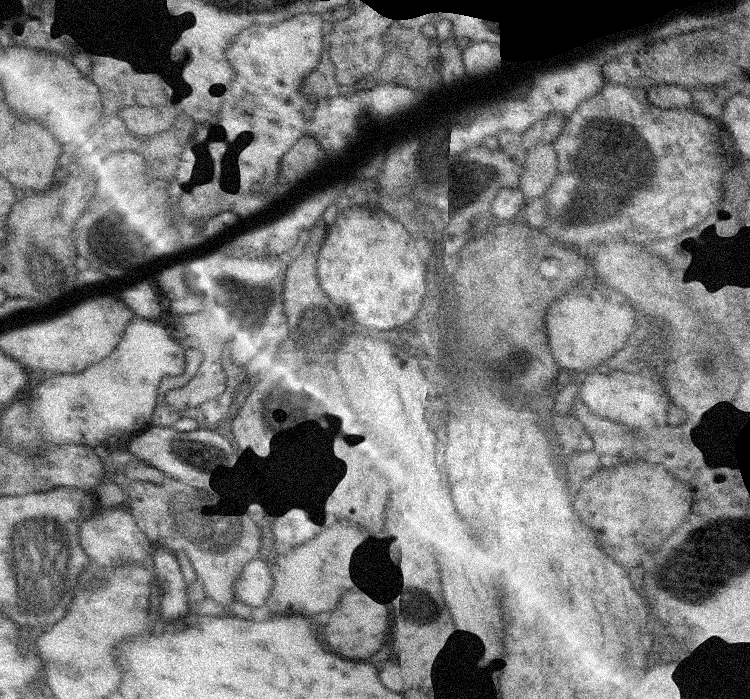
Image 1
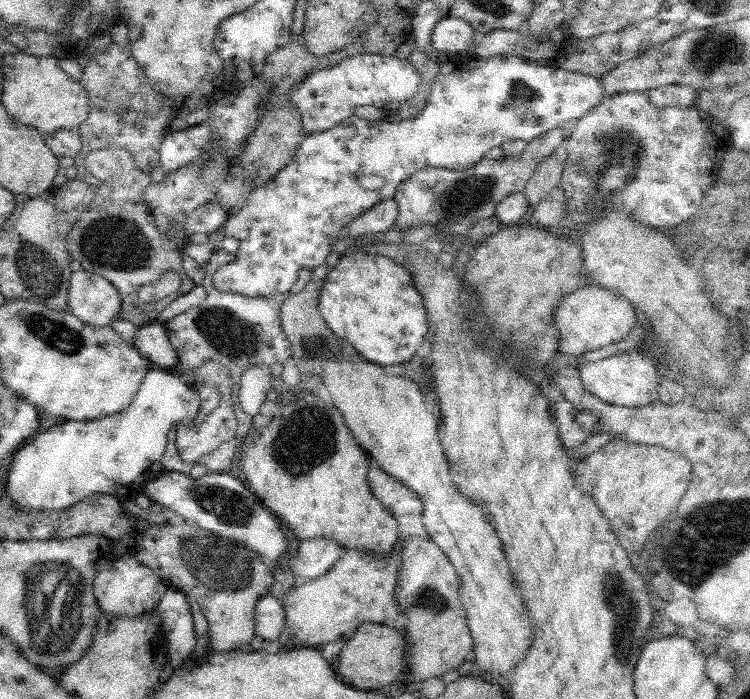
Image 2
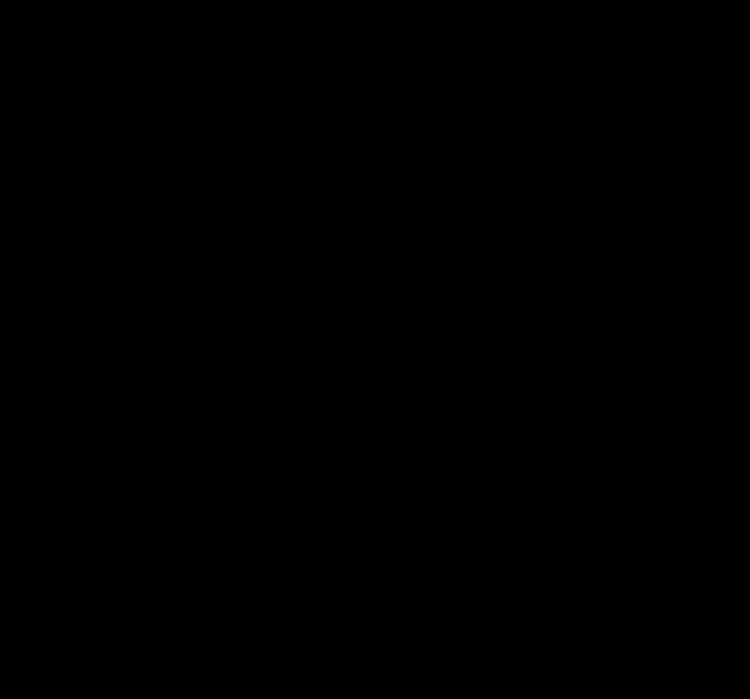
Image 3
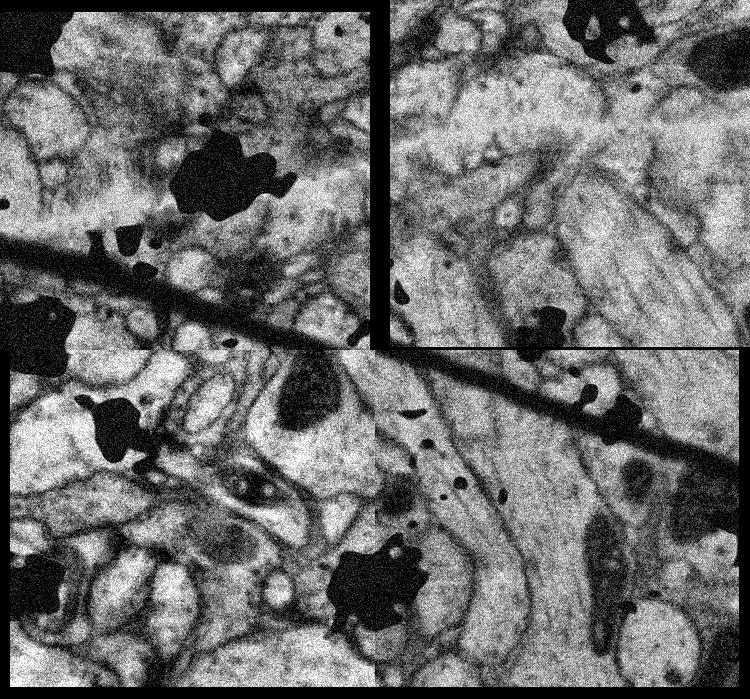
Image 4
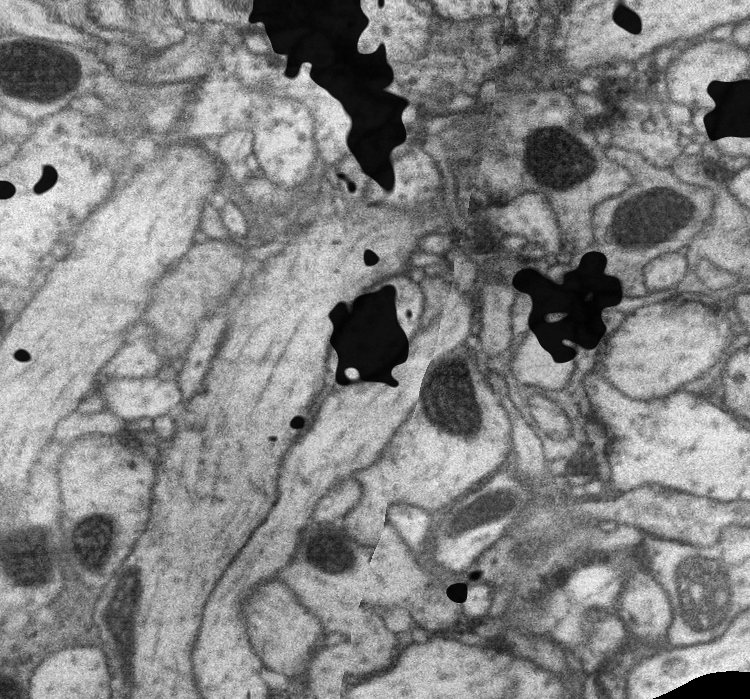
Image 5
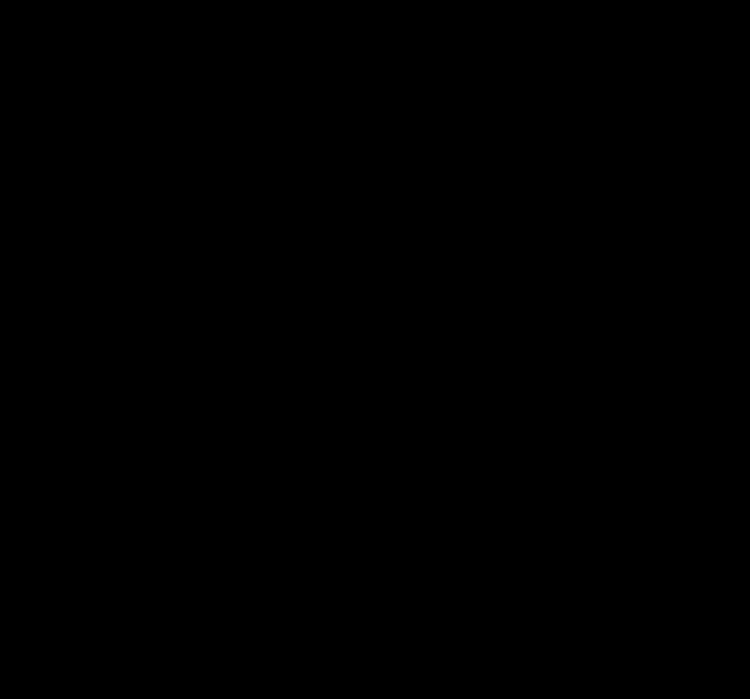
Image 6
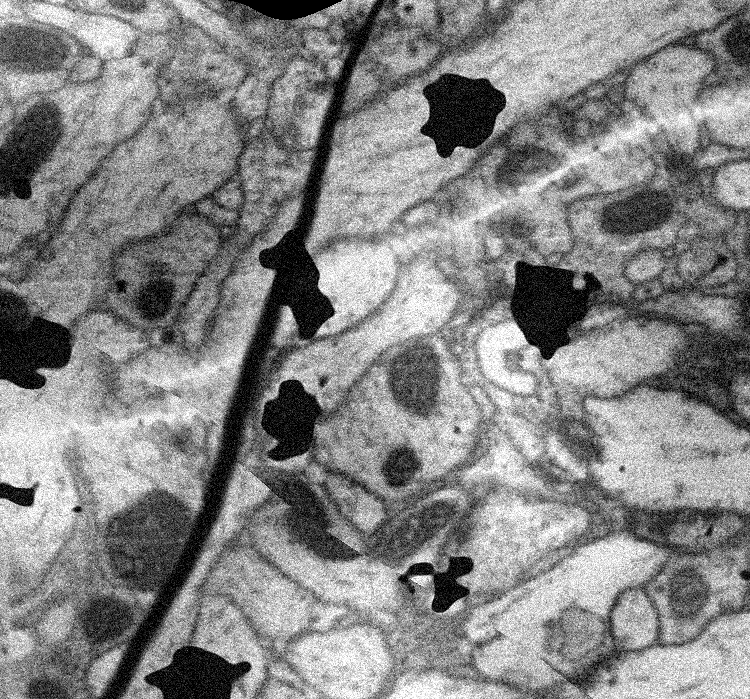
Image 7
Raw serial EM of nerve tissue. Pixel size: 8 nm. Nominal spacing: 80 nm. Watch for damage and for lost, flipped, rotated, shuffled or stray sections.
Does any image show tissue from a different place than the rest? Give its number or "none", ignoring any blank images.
none

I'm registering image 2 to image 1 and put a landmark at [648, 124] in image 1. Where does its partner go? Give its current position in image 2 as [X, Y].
[652, 121]

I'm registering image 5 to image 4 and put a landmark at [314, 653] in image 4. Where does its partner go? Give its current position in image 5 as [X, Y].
[442, 664]

